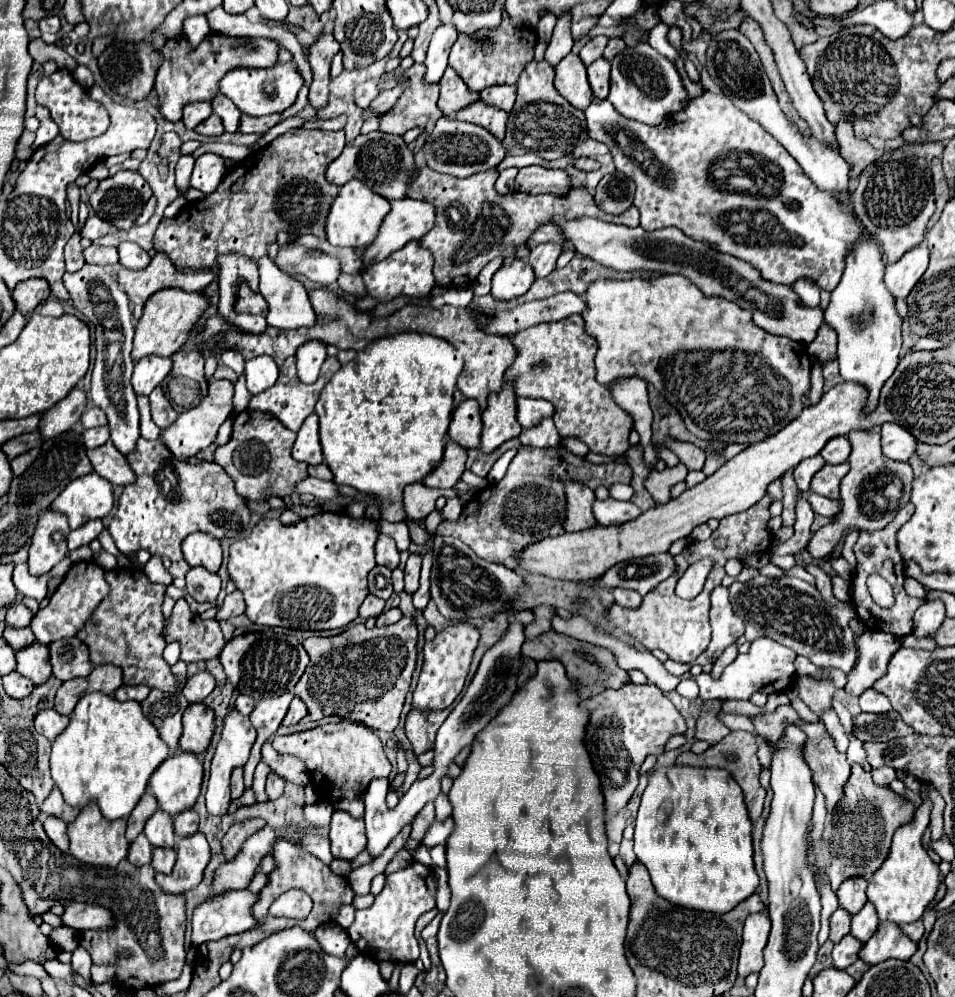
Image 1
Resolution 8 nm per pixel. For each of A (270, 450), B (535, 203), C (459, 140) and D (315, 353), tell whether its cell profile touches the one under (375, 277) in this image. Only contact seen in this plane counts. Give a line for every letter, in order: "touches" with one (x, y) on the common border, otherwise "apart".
A: apart
B: touches (433, 261)
C: apart
D: apart

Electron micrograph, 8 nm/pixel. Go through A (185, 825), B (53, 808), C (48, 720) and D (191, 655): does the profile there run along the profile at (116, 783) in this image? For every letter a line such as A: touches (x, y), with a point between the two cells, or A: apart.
A: apart
B: touches (63, 796)
C: touches (64, 729)
D: apart

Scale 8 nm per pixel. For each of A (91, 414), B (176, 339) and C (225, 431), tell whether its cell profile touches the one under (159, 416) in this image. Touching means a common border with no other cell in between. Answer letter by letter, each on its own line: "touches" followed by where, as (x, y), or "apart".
A: apart
B: apart
C: apart

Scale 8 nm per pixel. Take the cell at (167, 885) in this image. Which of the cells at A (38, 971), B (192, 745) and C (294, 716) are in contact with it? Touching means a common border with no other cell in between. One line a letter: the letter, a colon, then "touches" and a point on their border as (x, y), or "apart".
A: apart
B: apart
C: apart

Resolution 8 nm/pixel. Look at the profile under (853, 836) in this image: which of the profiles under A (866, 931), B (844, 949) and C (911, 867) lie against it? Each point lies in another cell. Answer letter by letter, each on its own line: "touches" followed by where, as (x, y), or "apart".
A: apart
B: apart
C: touches (891, 843)

